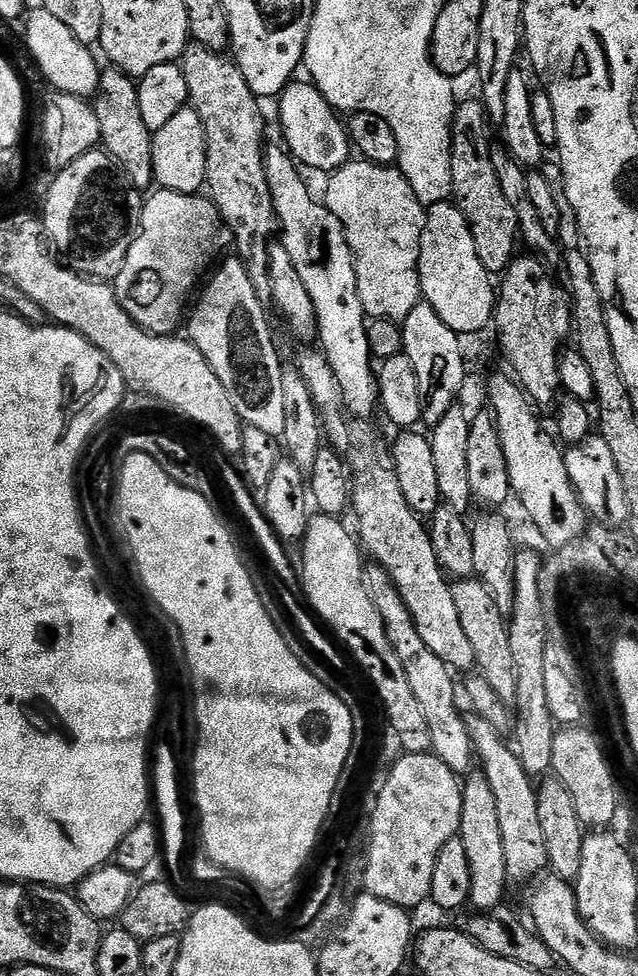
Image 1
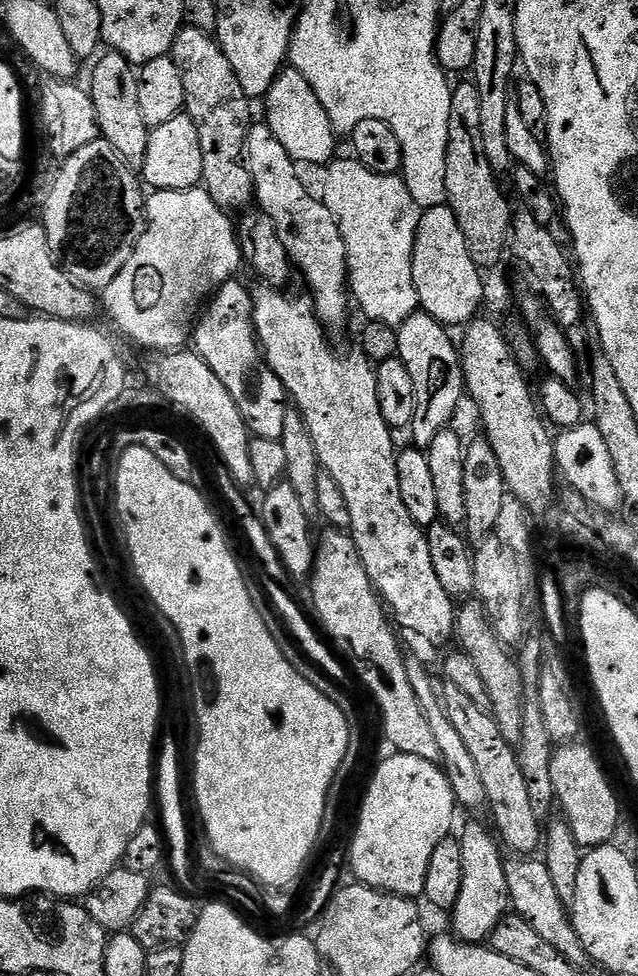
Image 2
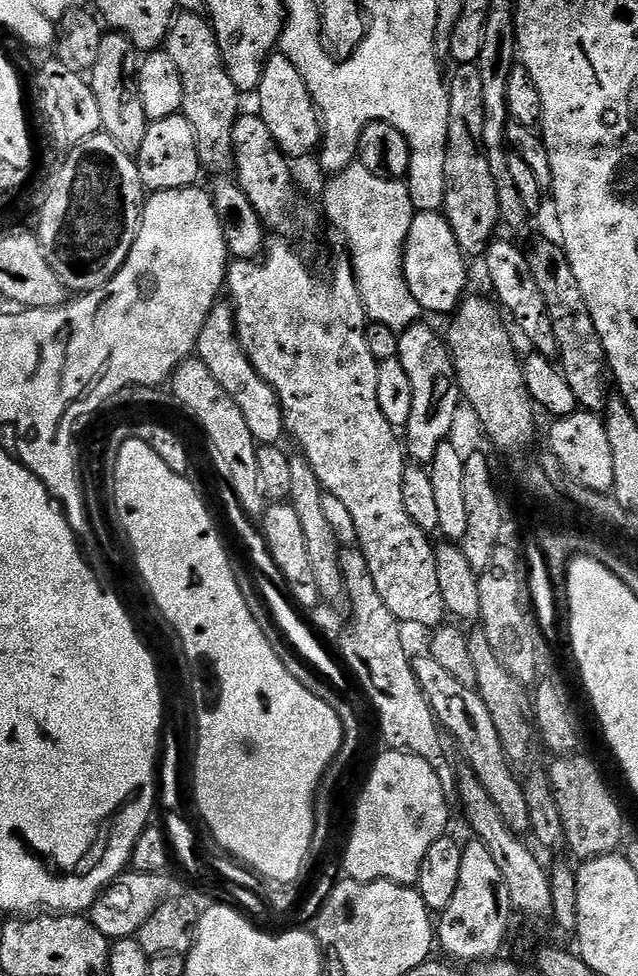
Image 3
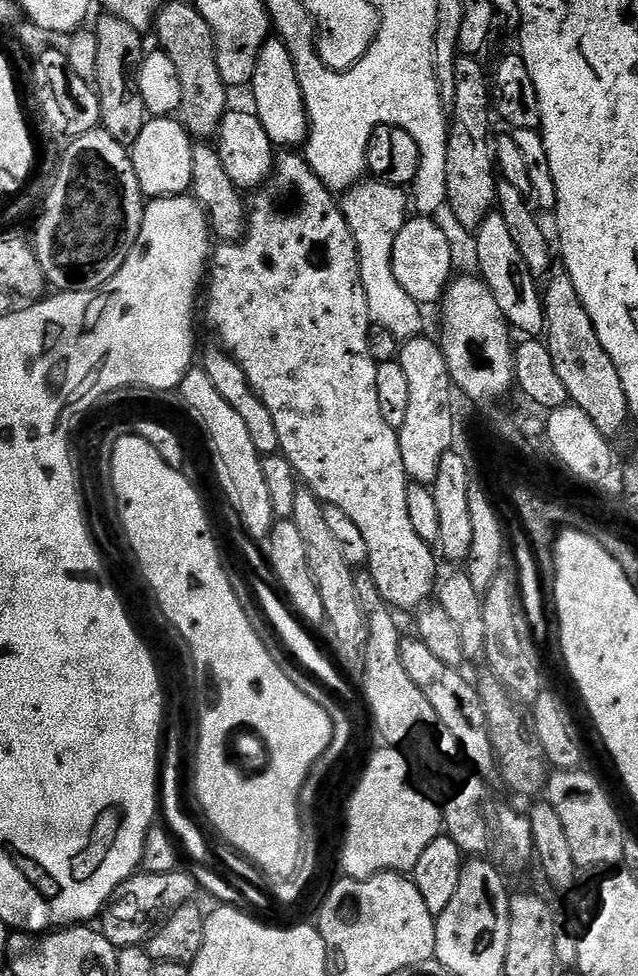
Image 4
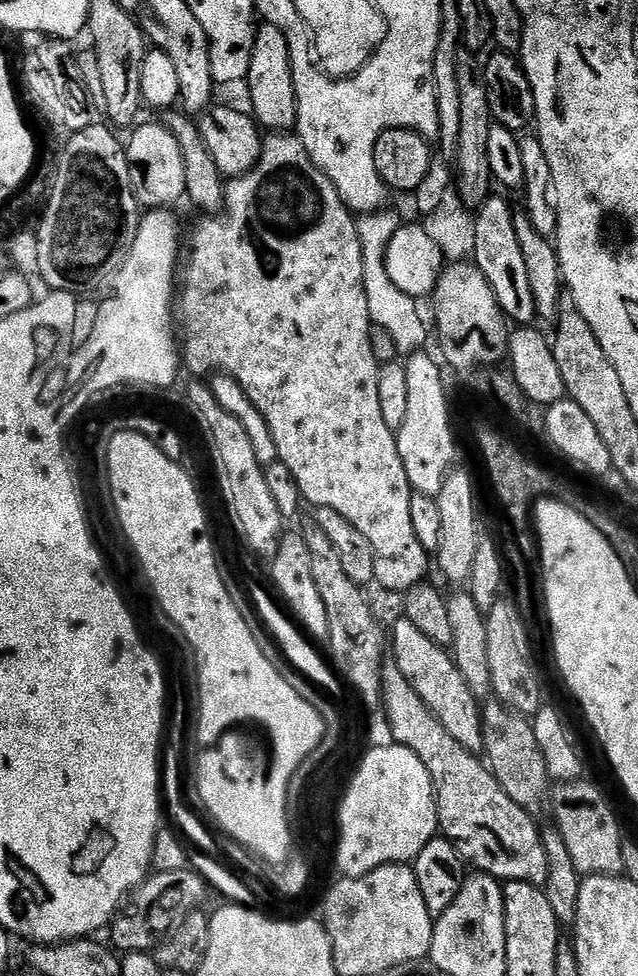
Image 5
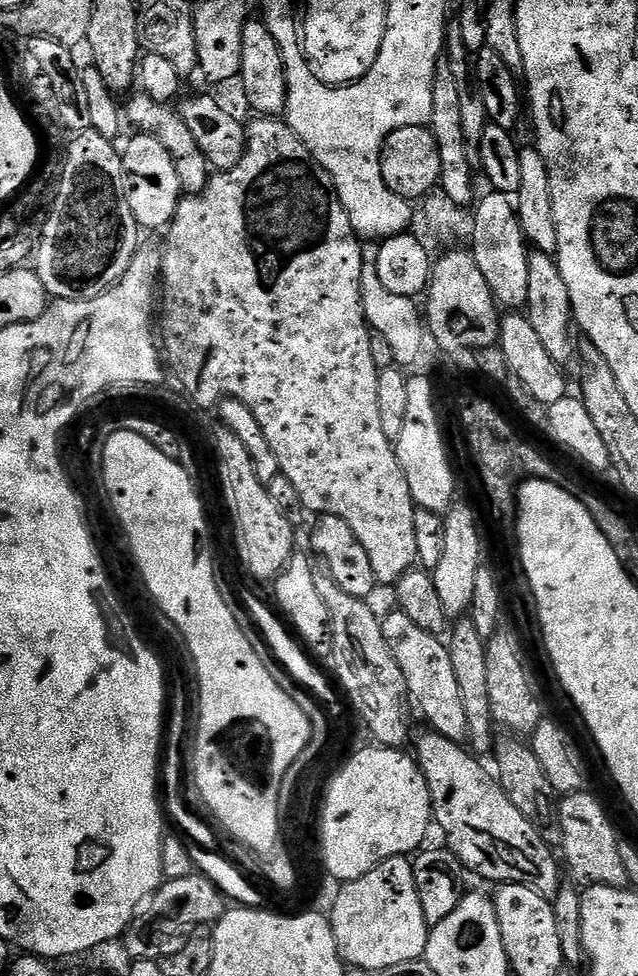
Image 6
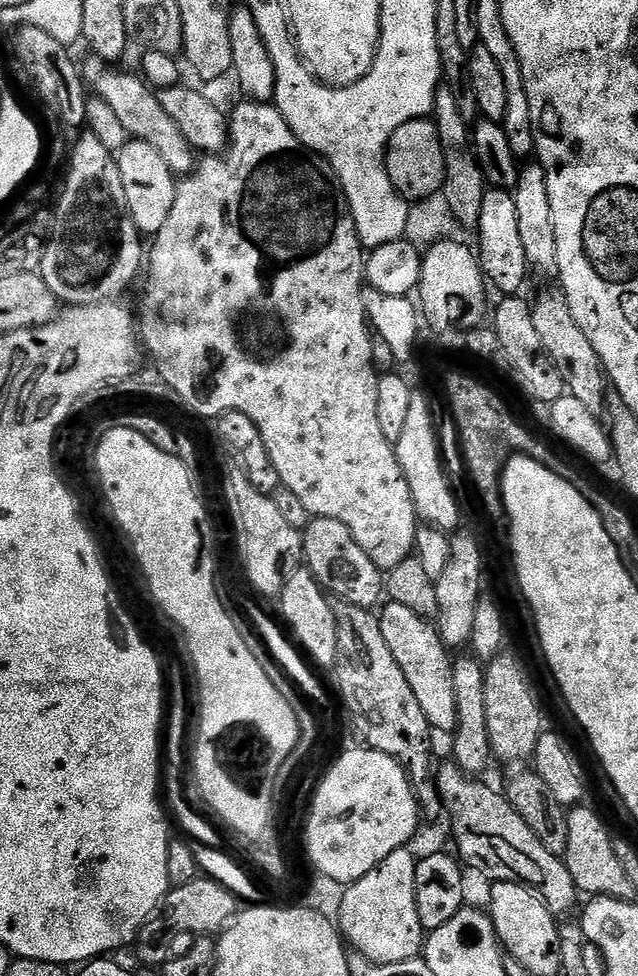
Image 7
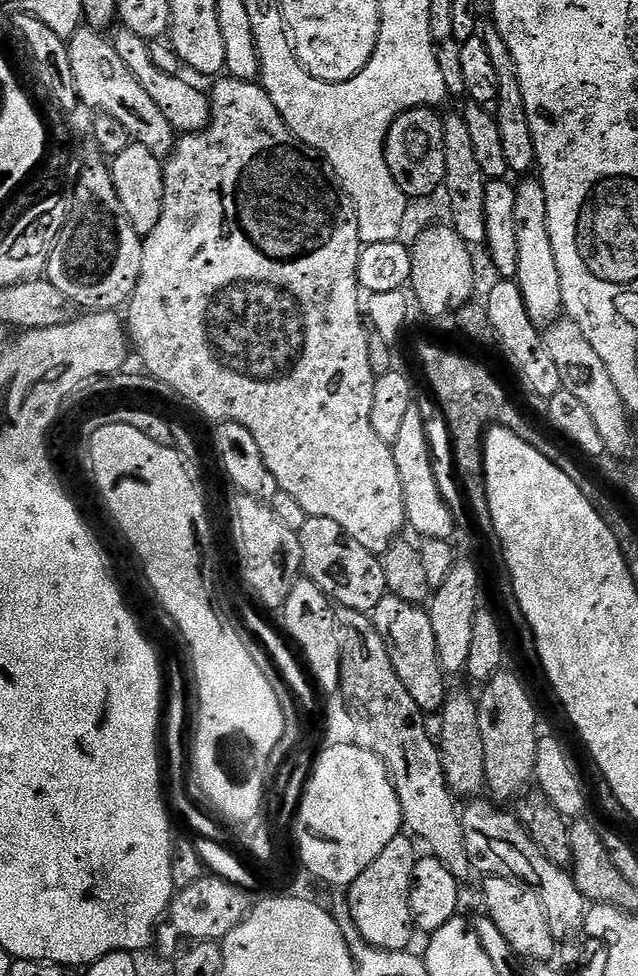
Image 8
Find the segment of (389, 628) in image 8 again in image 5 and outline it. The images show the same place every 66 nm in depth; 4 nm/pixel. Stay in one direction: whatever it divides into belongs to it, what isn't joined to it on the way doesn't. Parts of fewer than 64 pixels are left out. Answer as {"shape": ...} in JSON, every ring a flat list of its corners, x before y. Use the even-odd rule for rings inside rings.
{"shape":[[403,618,397,620,397,624,392,628,392,636,390,632,390,656,396,668,410,682,410,686,414,686,418,698,426,702,430,714,434,714,434,718,438,718,438,722,442,722,442,726,450,730,450,735,454,739,462,742,466,750,477,754,483,753,482,704,476,699,470,686,466,686,466,678,462,678,458,666,452,661,451,651,426,638,426,634,422,634,422,630,414,626,414,622]]}

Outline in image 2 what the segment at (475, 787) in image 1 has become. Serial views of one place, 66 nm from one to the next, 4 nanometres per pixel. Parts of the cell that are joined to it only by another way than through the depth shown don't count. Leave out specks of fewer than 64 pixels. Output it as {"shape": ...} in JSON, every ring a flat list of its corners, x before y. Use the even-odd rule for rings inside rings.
{"shape":[[468,824,464,828,464,836,459,837,462,846,462,891,458,894,458,902,450,909,451,931,457,940,464,940,467,944,484,944,498,922,510,912,504,869,506,856,497,833,485,824]]}

